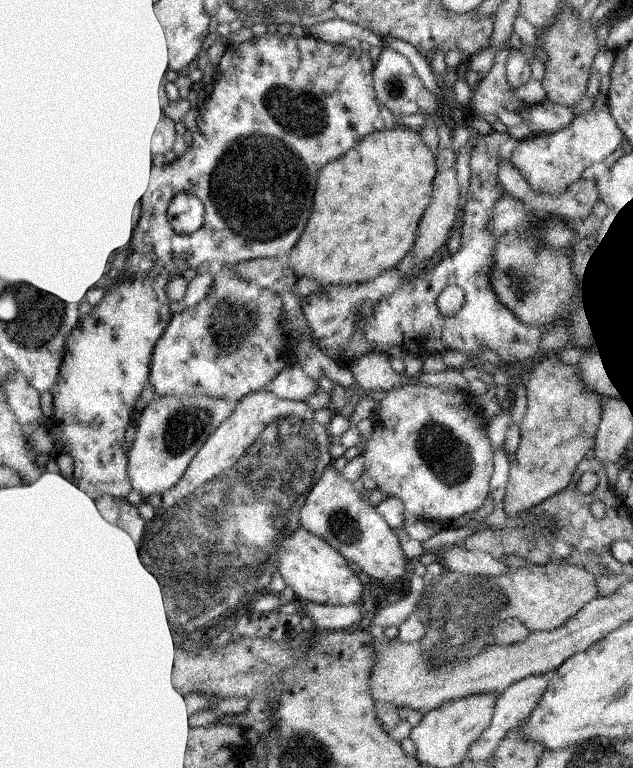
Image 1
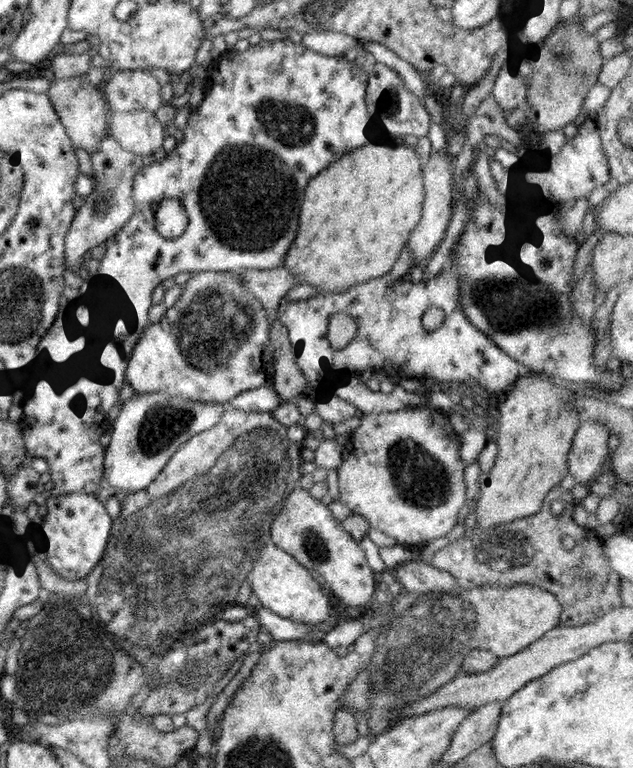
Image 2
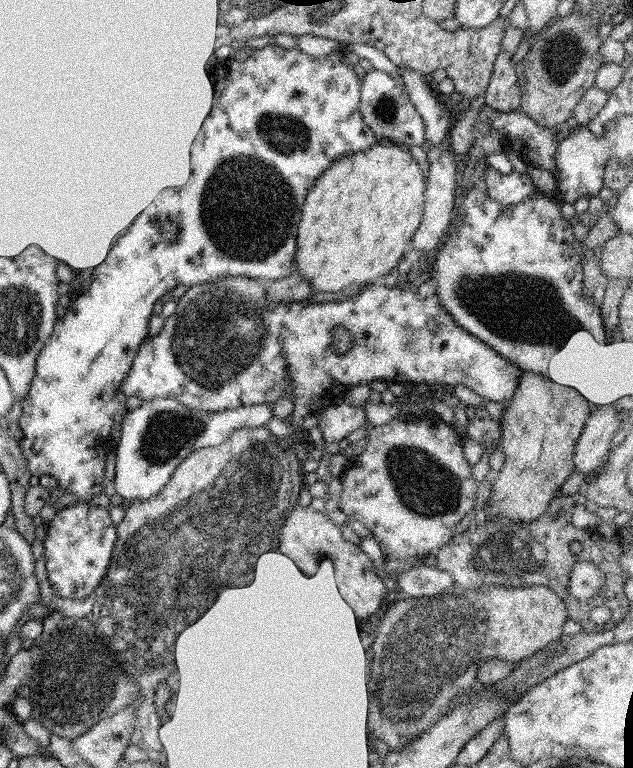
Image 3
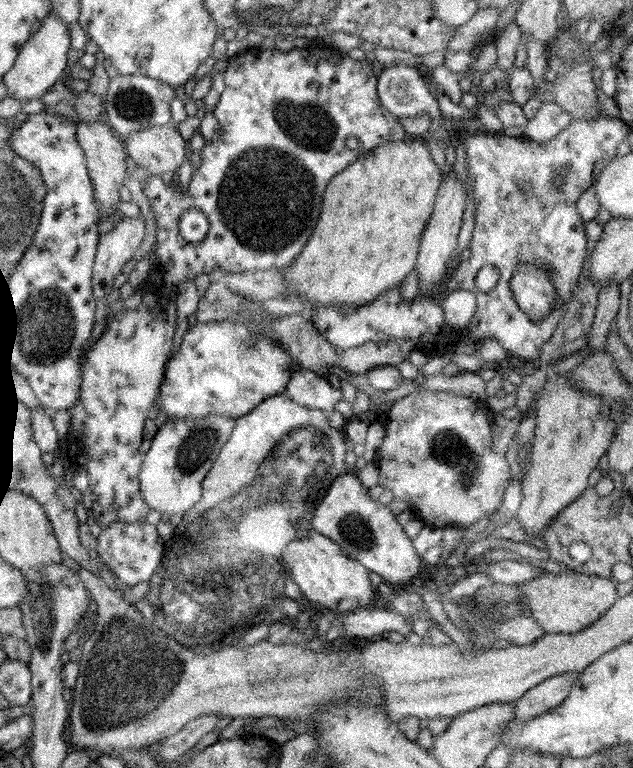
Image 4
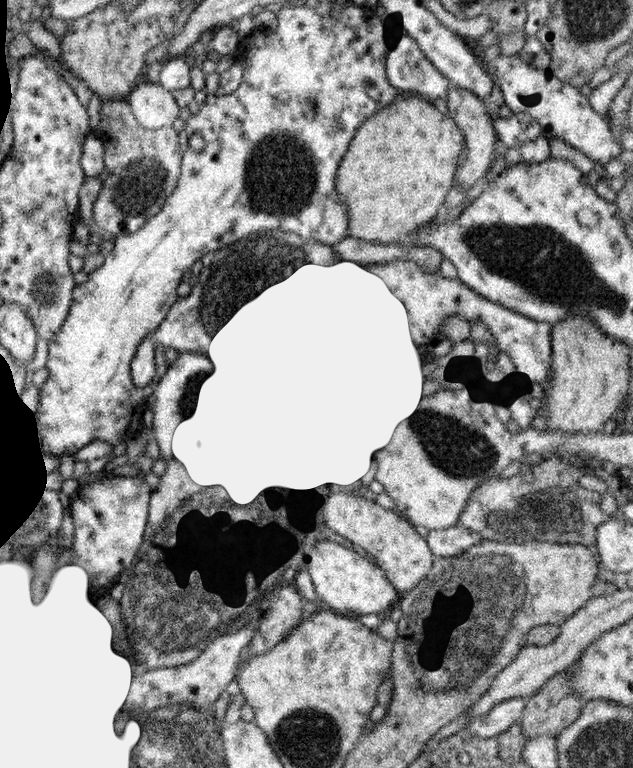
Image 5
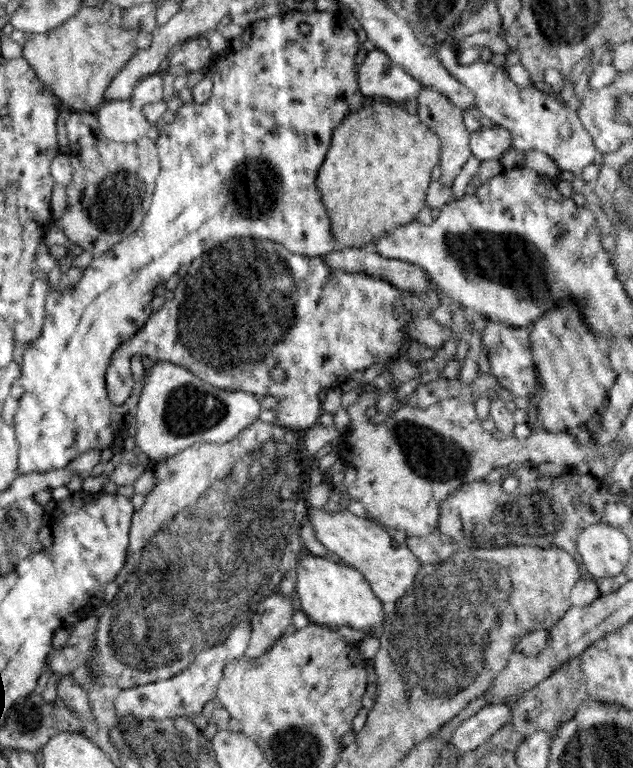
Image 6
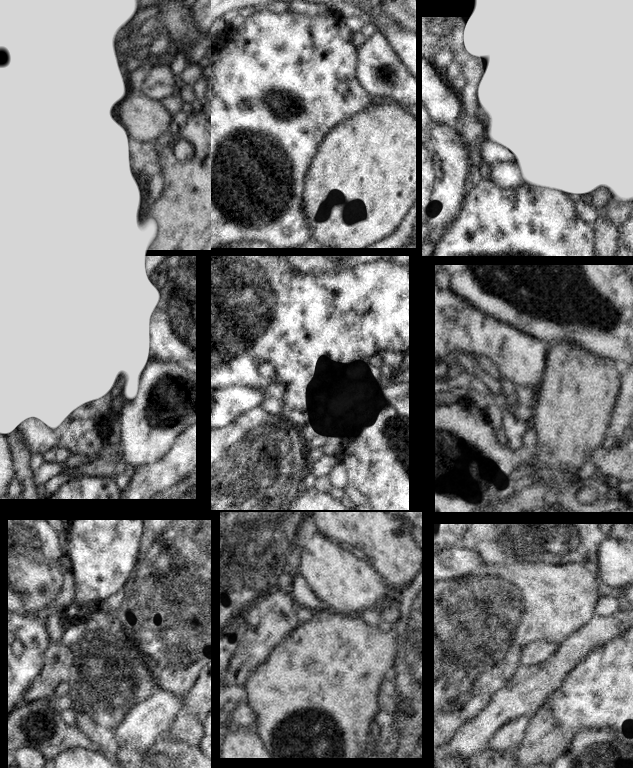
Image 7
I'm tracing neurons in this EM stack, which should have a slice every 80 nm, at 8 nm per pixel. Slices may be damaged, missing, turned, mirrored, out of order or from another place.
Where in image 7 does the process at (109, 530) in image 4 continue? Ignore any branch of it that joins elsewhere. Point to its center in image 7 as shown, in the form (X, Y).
(104, 538)

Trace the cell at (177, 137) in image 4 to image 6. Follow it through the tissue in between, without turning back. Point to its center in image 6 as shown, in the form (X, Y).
(123, 121)

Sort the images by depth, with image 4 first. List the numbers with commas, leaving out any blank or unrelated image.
4, 1, 2, 3, 7, 5, 6

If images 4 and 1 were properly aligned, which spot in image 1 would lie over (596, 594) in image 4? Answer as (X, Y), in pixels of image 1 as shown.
(579, 592)

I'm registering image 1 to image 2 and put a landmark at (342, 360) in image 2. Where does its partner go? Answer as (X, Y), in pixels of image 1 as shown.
(362, 344)

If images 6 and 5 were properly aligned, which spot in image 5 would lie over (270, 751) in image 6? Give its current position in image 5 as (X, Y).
(281, 739)

